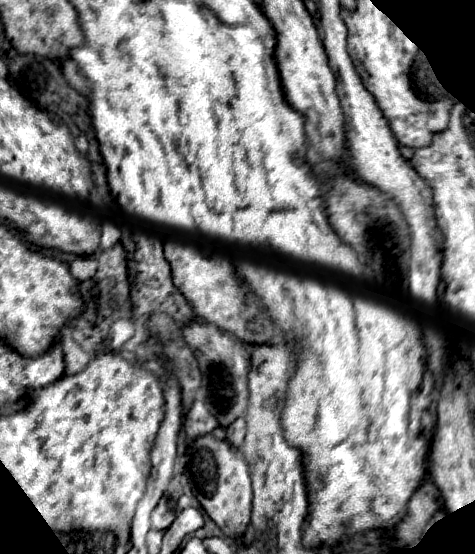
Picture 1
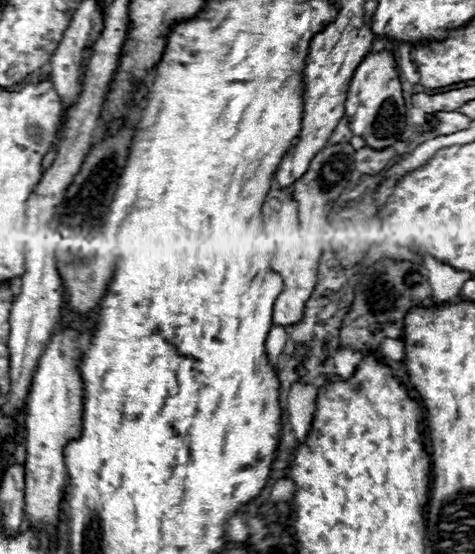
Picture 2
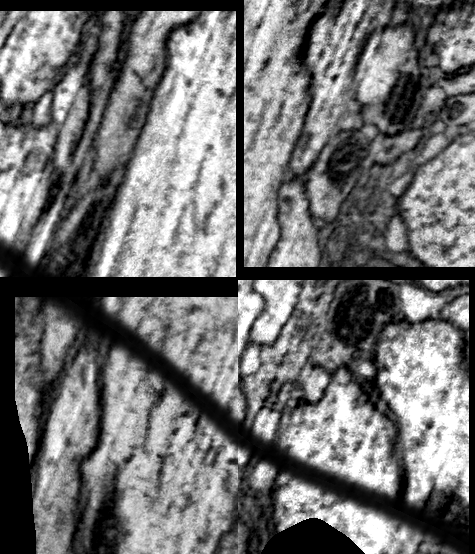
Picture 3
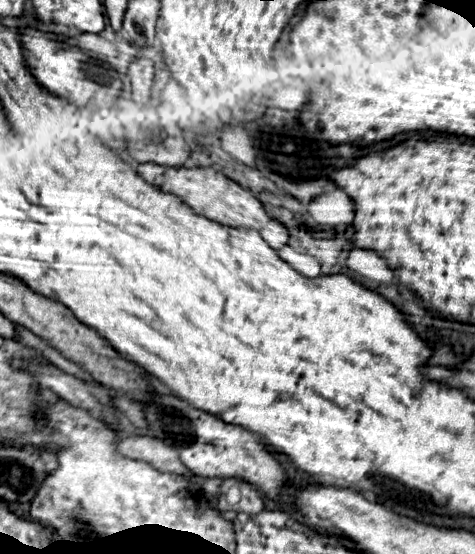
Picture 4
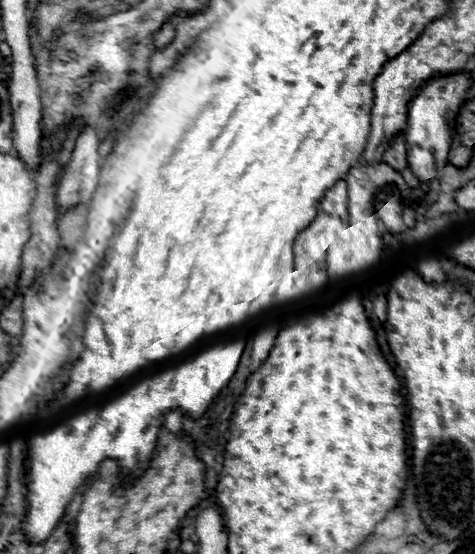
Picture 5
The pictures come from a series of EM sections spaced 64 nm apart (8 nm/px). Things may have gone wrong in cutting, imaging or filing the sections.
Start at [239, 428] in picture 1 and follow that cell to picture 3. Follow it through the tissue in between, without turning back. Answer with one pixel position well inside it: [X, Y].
[351, 120]

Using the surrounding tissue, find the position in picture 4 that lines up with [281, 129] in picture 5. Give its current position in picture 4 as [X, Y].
[91, 227]

